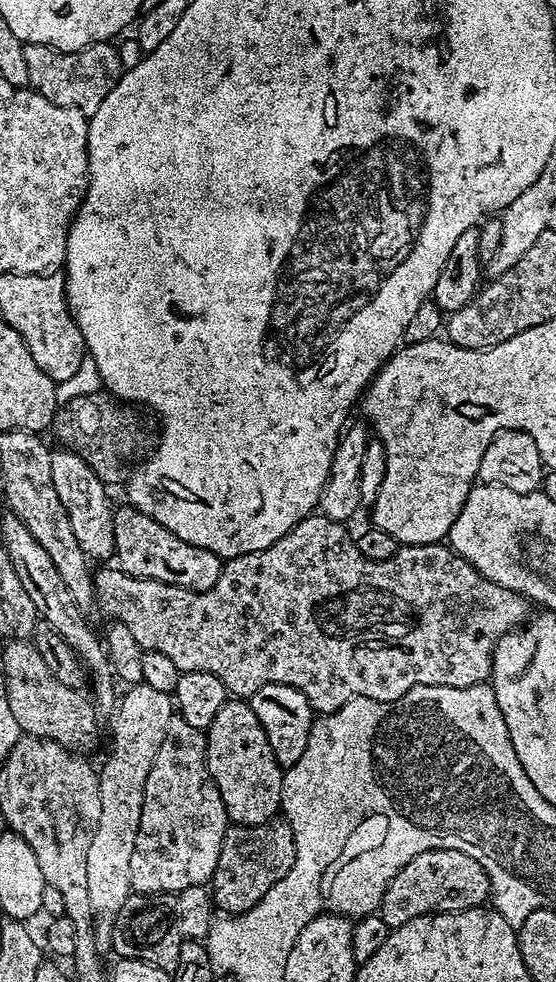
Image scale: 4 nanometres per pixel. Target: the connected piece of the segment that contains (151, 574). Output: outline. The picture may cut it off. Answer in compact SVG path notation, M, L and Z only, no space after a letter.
M124 506L121 512L119 509L115 527L122 530L118 536L118 564L129 576L166 582L179 588L193 588L196 592L210 590L218 582L222 571L221 557L210 550L190 546L190 542L182 542L182 538L154 518L131 506Z

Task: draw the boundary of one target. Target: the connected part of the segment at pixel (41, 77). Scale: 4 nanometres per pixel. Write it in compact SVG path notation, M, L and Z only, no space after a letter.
M115 43L91 44L77 52L59 52L45 44L25 44L26 74L33 89L58 106L78 110L86 117L95 116L104 106L106 94L118 83L122 65Z

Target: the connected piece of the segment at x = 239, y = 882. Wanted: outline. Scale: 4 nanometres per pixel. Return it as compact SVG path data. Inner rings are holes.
M276 818L267 824L229 827L218 858L218 866L210 881L211 887L253 888L257 897L264 896L270 886L274 886L277 880L292 869L295 857L292 827L283 819Z

